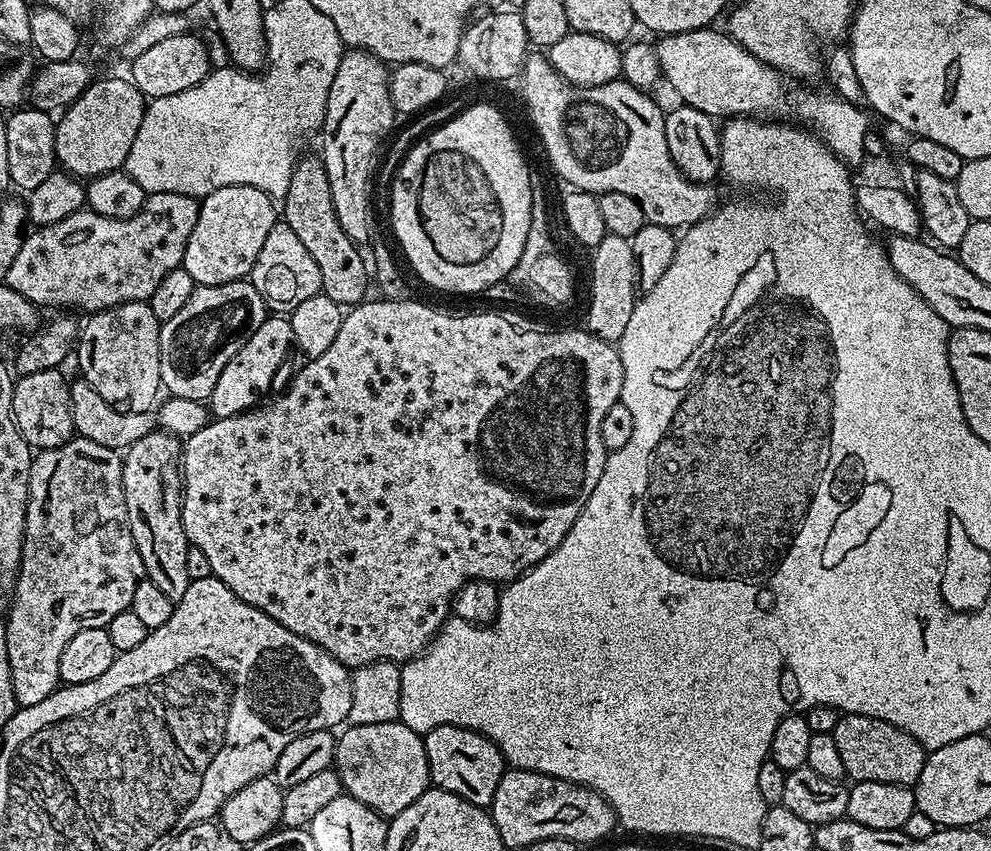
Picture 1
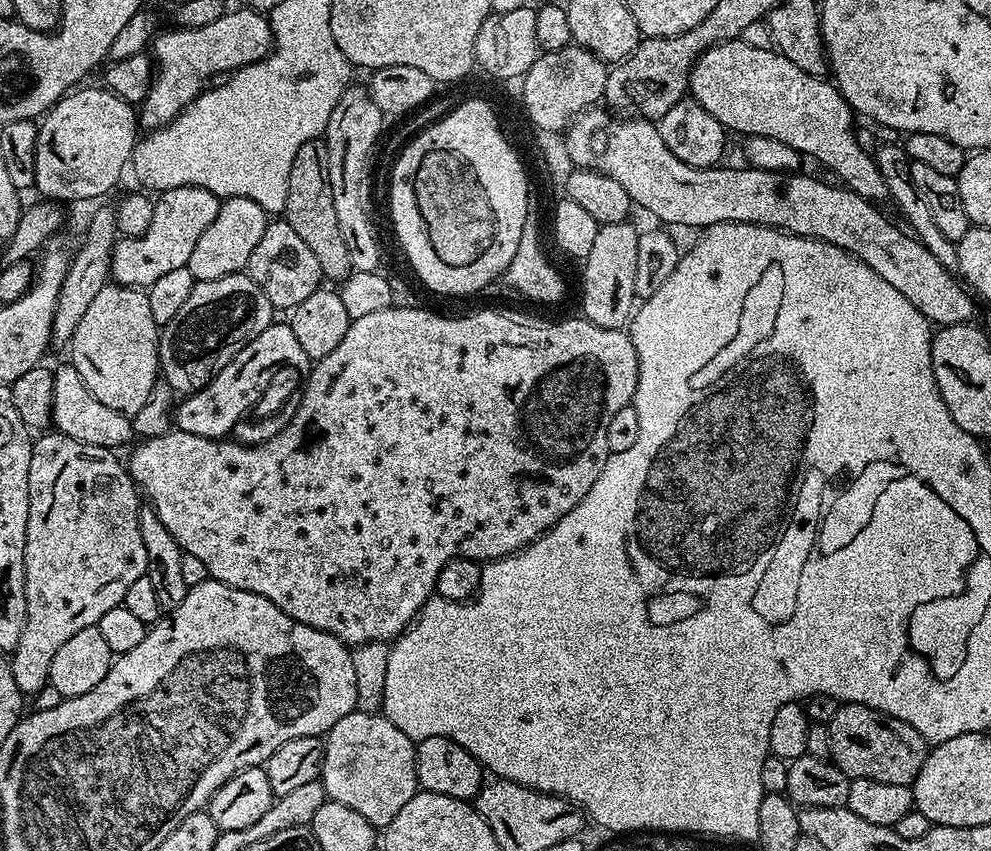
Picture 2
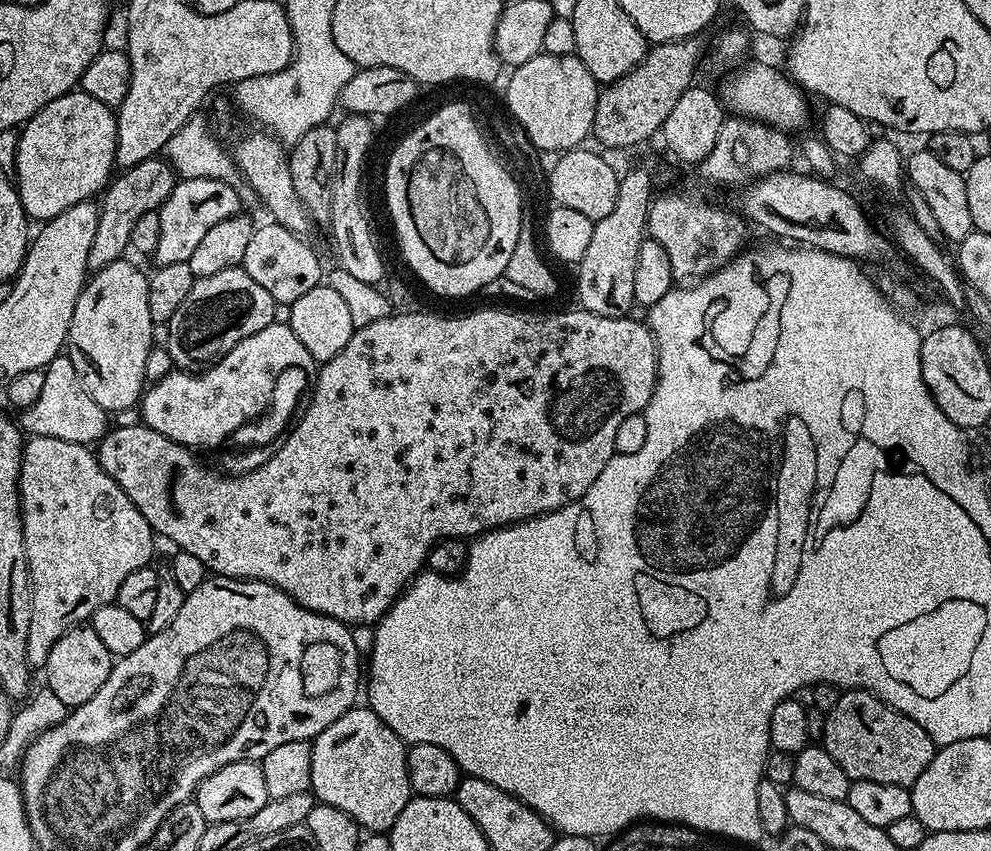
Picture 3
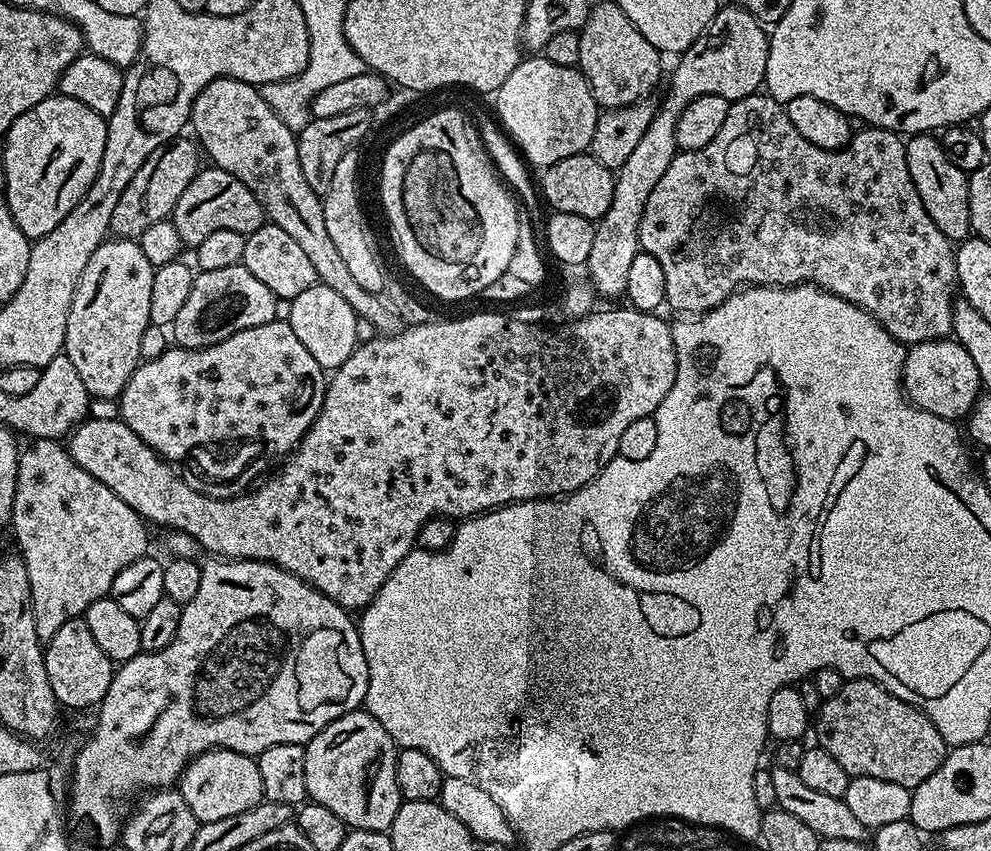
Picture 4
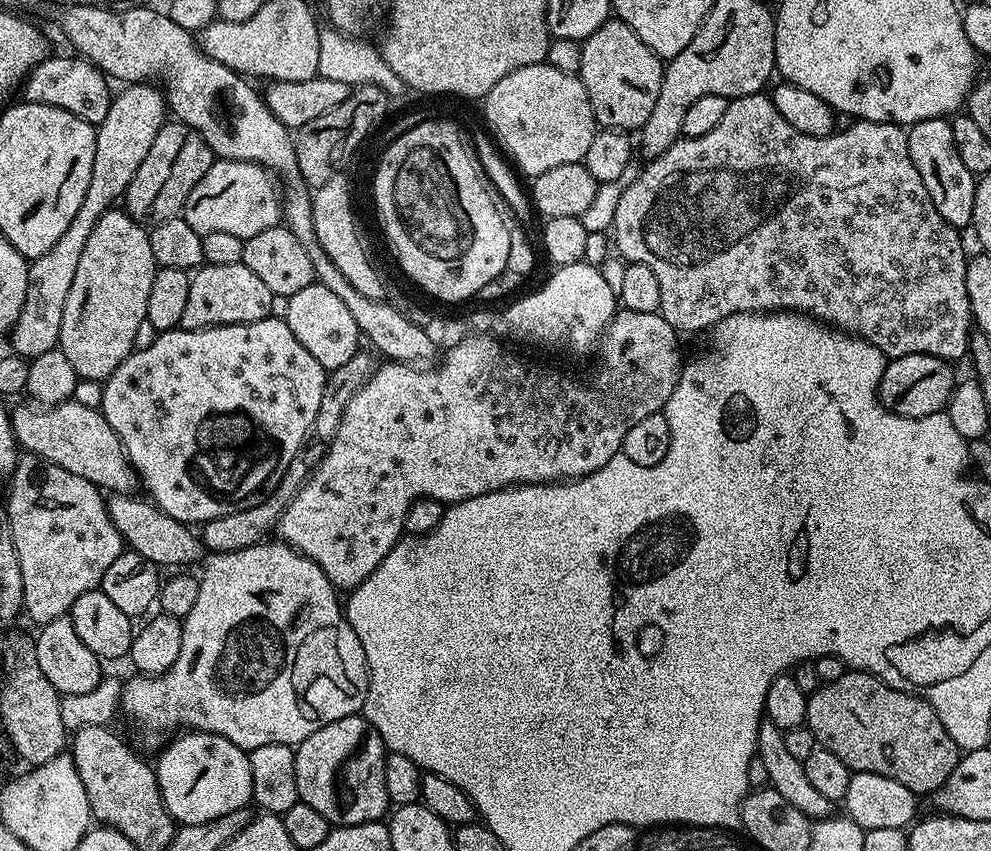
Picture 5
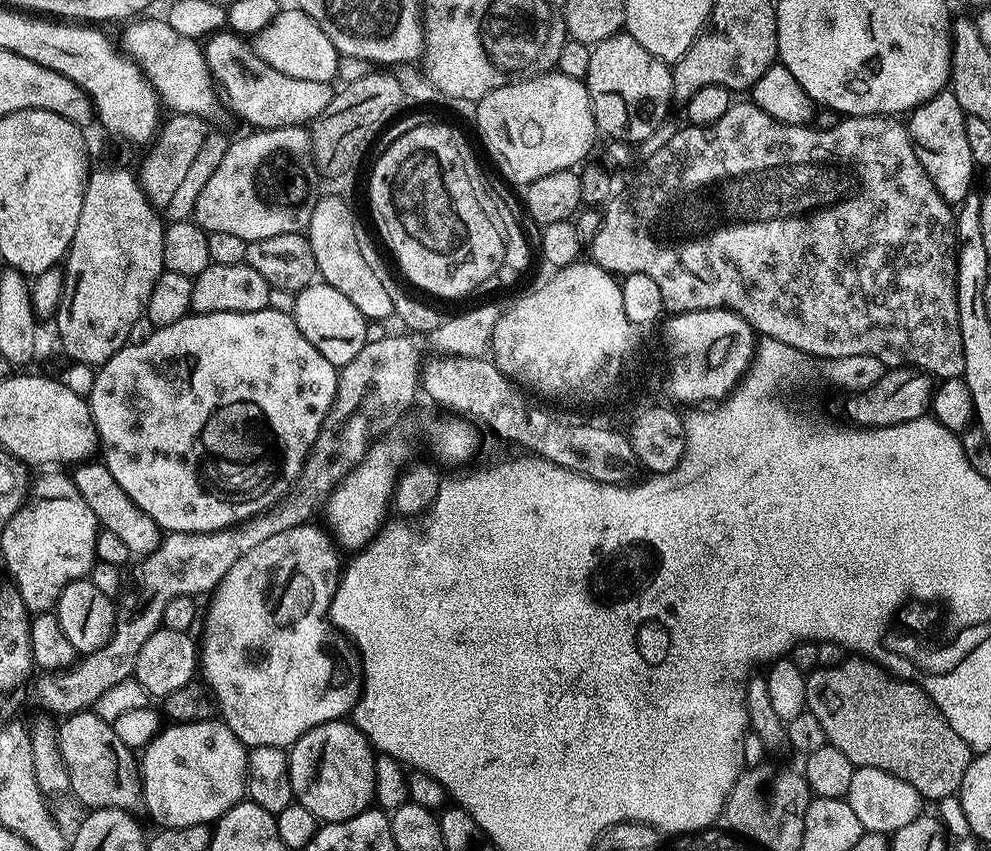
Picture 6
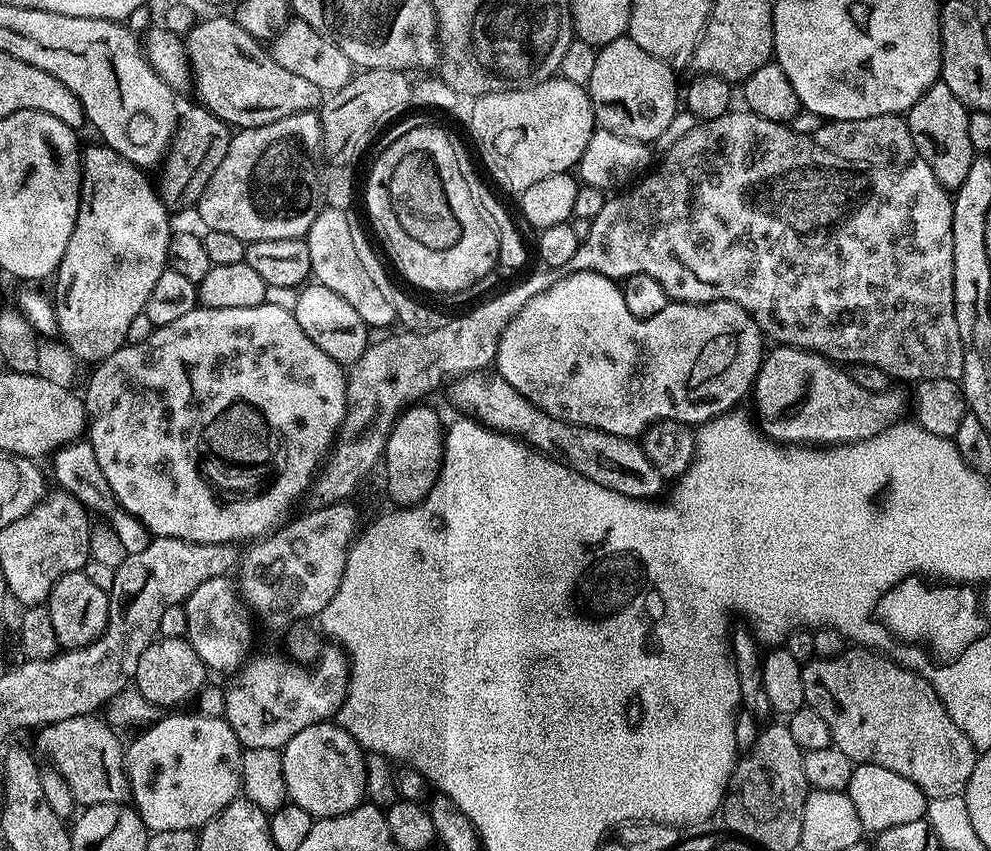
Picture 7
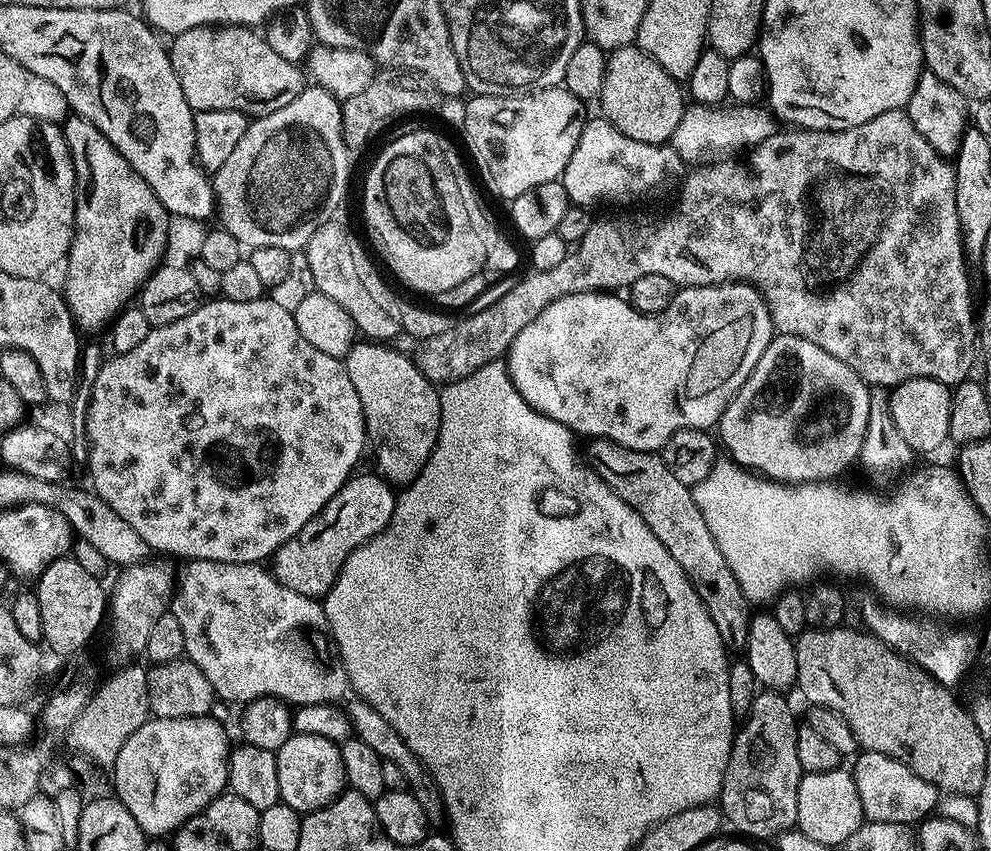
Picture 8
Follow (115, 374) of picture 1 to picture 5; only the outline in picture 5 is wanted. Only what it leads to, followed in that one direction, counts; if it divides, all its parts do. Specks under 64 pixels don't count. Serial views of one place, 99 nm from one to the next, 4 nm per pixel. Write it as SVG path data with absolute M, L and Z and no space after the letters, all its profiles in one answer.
M109 210L106 214L102 214L98 218L94 230L90 230L90 238L86 238L86 246L82 249L82 258L78 258L78 271L74 273L74 282L70 282L70 294L66 294L66 310L62 310L62 326L60 327L58 347L62 350L62 354L66 354L66 358L70 358L70 366L74 366L76 375L81 380L99 382L107 380L108 376L114 374L114 370L118 370L118 366L122 366L124 359L137 347L136 335L139 334L140 327L143 329L146 324L146 302L150 298L150 286L154 283L154 274L158 267L154 258L154 250L150 250L149 229L141 221L128 215L127 211L116 211Z

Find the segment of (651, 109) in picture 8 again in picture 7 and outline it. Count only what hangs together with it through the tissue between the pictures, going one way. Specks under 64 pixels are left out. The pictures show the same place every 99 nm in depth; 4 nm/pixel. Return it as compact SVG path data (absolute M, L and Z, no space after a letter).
M627 34L603 45L594 58L594 71L586 86L597 125L627 140L656 142L678 111L678 88L676 92L672 67L669 61L646 54Z

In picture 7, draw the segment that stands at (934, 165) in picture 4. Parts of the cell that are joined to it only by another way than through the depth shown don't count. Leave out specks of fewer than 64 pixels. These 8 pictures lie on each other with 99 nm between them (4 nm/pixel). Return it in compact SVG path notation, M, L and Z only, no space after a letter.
M942 82L931 84L922 94L922 98L918 98L918 102L906 113L908 129L914 138L918 154L926 158L930 170L934 170L934 178L938 178L938 182L949 190L960 187L967 171L970 170L974 155L970 142L968 114L969 109L965 108L962 102L958 102L950 86Z

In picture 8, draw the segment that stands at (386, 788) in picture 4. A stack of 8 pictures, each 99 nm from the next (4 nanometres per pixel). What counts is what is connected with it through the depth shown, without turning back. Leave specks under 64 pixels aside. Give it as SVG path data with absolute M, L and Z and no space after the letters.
M296 732L288 737L281 748L276 749L278 762L278 790L281 801L295 812L307 814L331 804L345 791L344 766L340 744L318 734Z

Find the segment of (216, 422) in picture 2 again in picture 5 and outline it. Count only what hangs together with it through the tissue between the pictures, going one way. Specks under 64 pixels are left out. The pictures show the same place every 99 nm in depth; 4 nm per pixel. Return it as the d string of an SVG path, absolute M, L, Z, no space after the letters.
M283 318L198 330L179 327L161 332L155 338L157 340L150 341L145 348L137 347L124 359L122 366L103 381L100 408L114 434L118 434L120 445L152 503L183 524L203 526L220 516L220 504L212 504L212 500L204 496L202 486L188 481L186 462L195 446L195 431L188 430L188 424L200 426L200 416L204 416L204 412L212 416L212 408L248 408L248 412L260 416L262 426L272 426L272 432L284 440L288 457L293 458L306 440L321 405L326 369L298 338L294 338L288 321Z

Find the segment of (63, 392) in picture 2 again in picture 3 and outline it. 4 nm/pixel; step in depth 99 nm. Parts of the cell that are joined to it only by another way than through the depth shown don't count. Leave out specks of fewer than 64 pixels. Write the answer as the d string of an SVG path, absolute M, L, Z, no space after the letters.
M66 354L55 356L44 369L46 386L42 386L42 394L38 394L38 402L34 406L23 409L18 424L28 436L45 436L46 438L62 438L62 442L74 442L85 446L95 445L110 431L110 416L105 412L82 386L78 378L78 370L74 370L74 362Z

